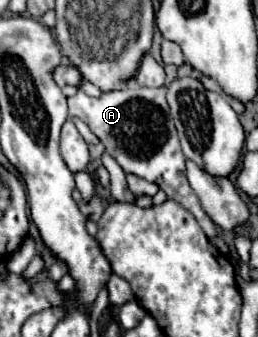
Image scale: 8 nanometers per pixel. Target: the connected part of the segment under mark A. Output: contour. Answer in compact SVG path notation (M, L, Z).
M125 87L115 91L105 91L99 97L89 97L83 91L69 97L69 115L79 117L89 125L89 129L105 145L105 151L123 167L125 173L133 173L145 181L157 183L169 199L181 203L189 209L201 229L209 239L217 237L215 223L205 215L195 191L189 187L185 171L185 155L179 145L177 129L173 125L169 105L167 105L167 87L149 89L149 87Z

